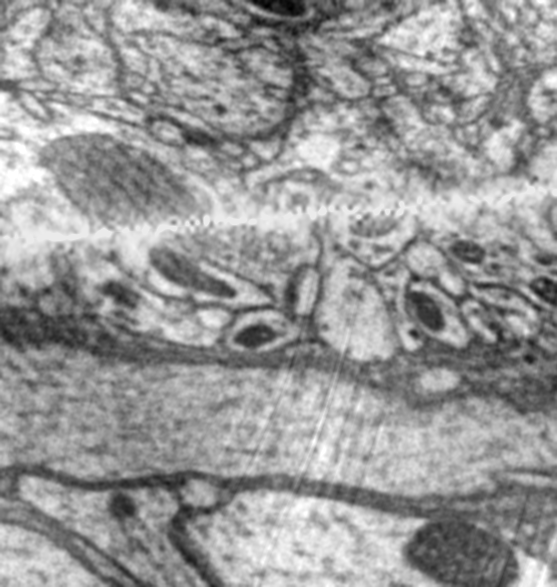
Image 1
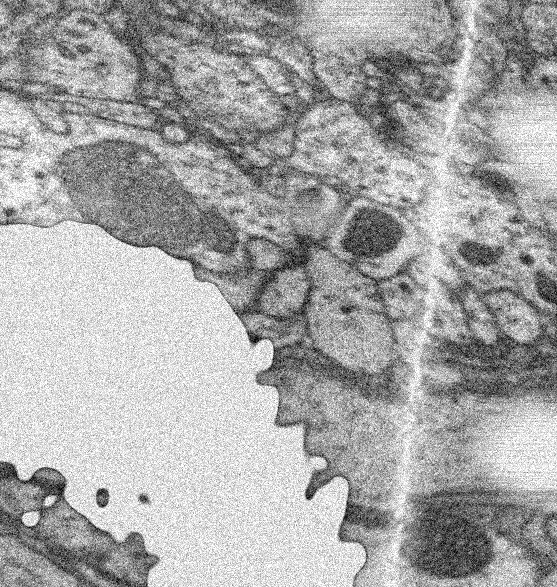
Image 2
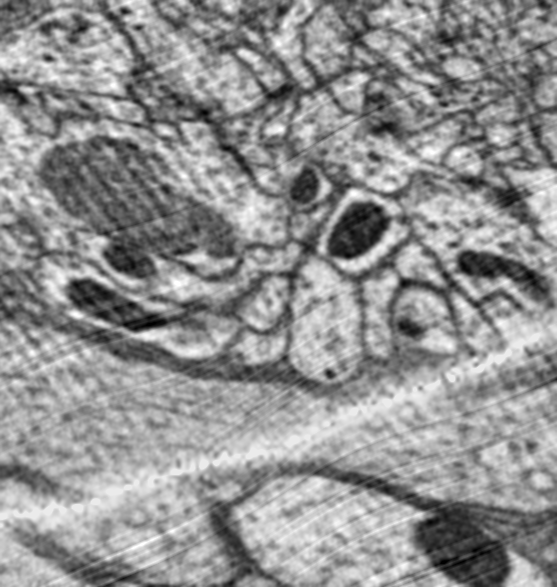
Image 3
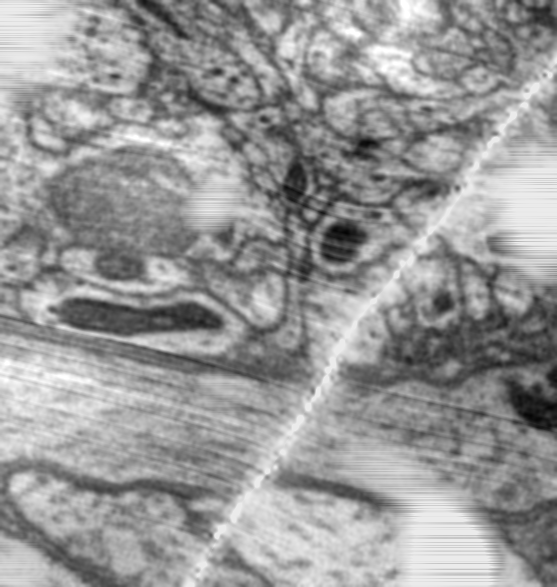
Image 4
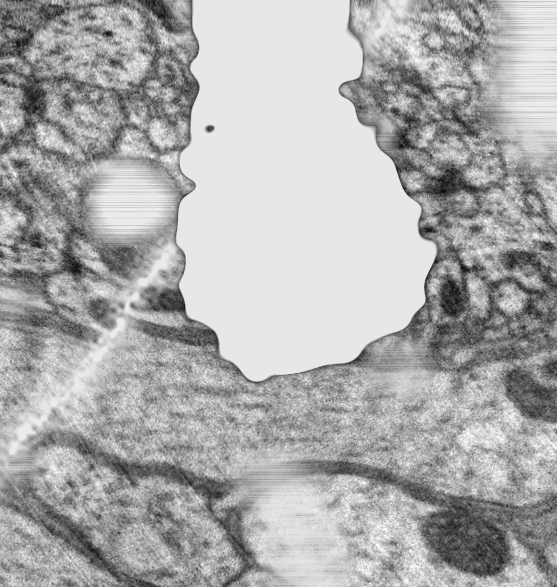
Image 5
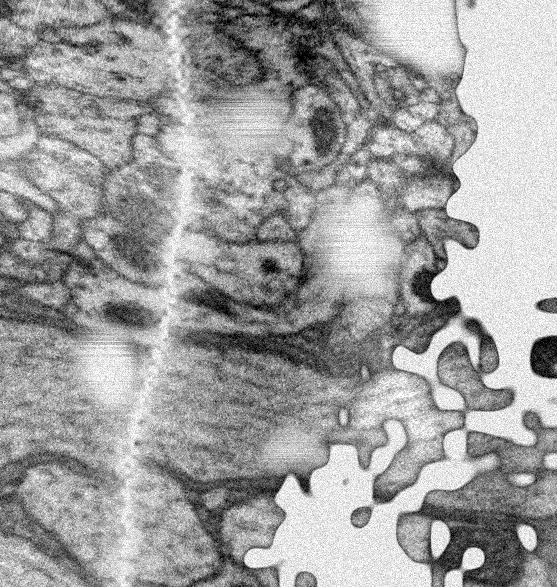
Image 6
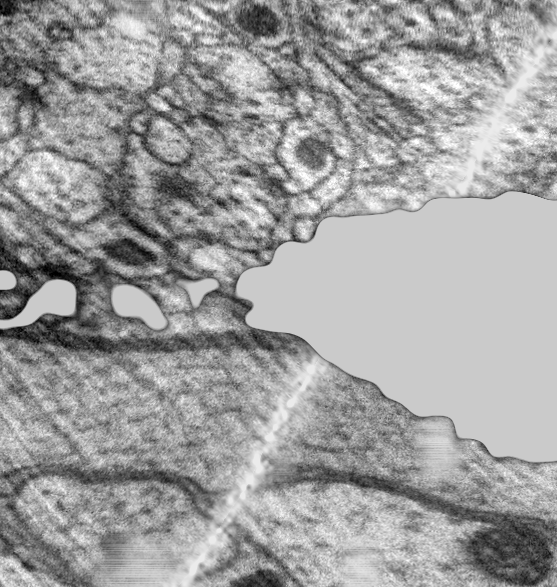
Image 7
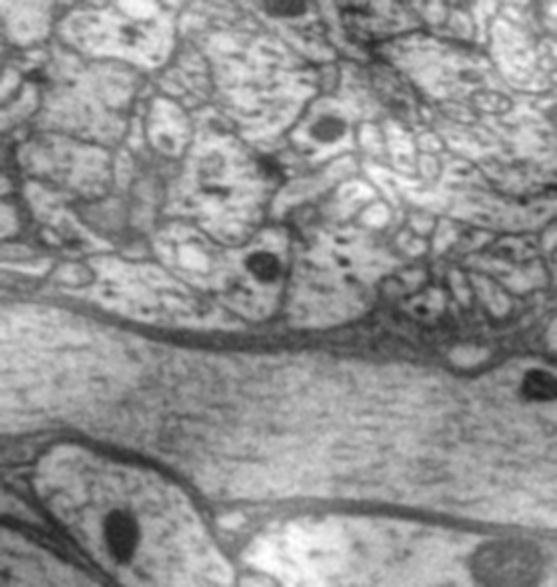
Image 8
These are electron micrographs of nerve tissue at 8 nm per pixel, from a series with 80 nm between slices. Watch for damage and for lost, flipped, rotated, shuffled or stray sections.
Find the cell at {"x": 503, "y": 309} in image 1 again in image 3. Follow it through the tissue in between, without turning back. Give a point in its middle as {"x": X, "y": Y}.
{"x": 515, "y": 326}

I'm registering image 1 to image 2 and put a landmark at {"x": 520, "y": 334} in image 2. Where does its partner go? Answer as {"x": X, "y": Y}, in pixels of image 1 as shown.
{"x": 515, "y": 324}

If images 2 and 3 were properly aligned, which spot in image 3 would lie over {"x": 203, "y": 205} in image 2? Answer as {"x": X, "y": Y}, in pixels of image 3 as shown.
{"x": 200, "y": 209}

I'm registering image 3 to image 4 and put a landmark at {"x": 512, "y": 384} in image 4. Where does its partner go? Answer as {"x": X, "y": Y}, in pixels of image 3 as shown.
{"x": 542, "y": 392}

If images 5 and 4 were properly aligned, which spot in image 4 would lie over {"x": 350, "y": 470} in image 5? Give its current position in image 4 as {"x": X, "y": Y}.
{"x": 356, "y": 497}

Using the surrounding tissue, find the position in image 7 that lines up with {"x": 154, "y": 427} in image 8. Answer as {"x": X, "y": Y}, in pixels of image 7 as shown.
{"x": 151, "y": 434}

